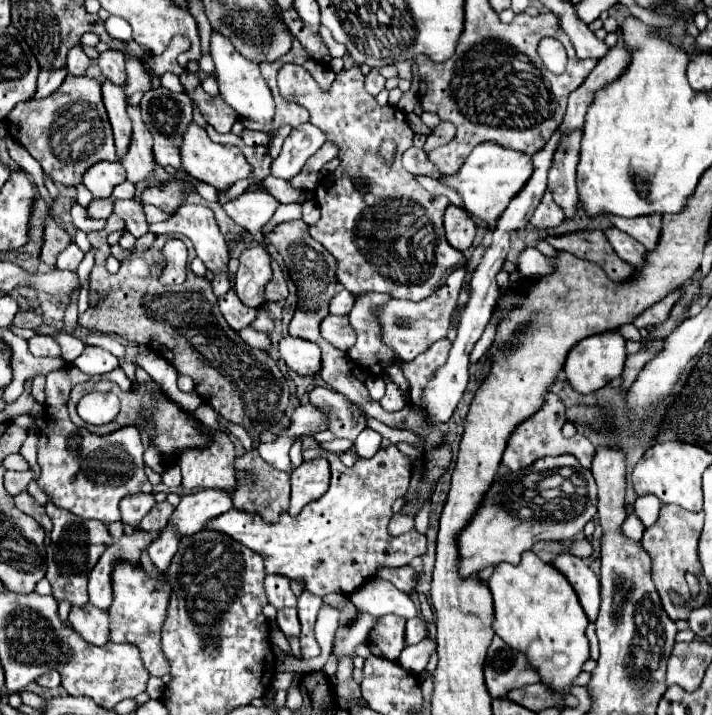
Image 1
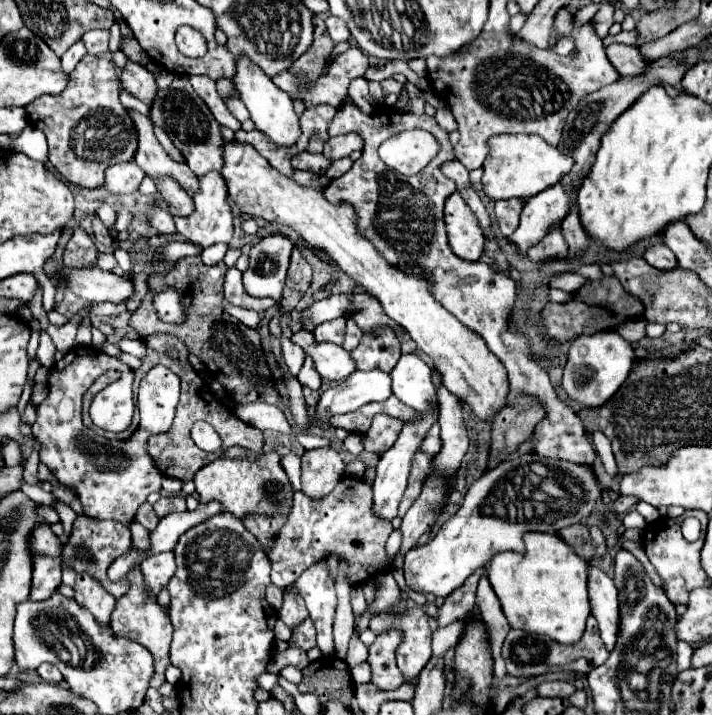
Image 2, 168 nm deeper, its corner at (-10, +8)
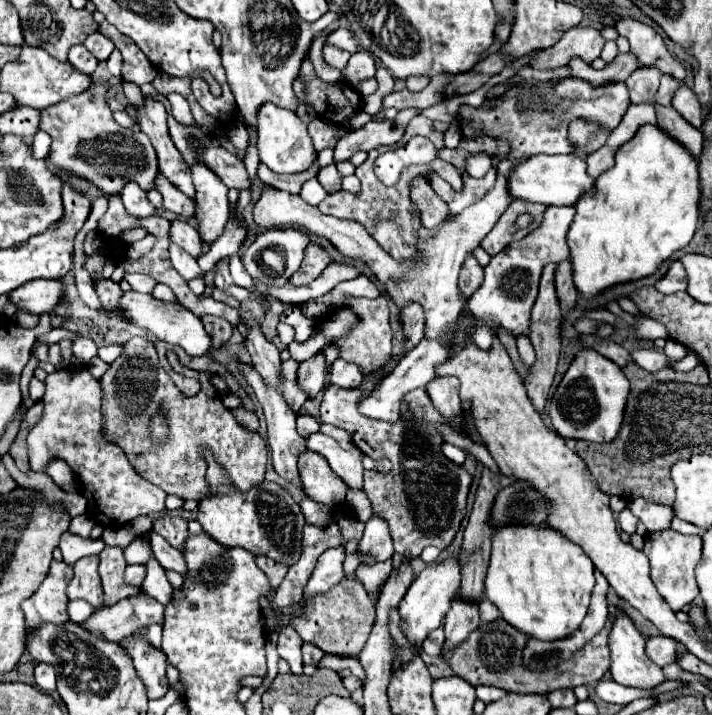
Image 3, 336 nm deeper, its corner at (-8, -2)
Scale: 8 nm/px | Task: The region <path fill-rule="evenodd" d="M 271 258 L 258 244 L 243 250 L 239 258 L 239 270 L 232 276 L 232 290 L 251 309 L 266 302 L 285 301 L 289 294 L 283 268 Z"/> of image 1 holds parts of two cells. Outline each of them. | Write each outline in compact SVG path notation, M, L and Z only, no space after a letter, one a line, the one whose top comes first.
M258 244L243 250L239 270L232 276L233 287L241 302L254 309L264 305L264 288L272 277L271 255Z
M275 259L271 262L272 266L272 277L269 282L266 283L264 288L264 300L266 302L279 302L281 300L286 300L289 294L287 288L287 281L284 278L283 268L280 267Z

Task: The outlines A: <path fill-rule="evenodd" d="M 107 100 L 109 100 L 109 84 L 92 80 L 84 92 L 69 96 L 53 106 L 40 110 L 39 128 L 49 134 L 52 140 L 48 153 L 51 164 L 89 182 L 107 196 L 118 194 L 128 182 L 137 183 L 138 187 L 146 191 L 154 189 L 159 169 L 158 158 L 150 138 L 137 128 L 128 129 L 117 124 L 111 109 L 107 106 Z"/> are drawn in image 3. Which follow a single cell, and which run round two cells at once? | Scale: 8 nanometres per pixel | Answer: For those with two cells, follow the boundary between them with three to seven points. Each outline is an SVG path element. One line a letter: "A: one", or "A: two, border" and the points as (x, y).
A: one

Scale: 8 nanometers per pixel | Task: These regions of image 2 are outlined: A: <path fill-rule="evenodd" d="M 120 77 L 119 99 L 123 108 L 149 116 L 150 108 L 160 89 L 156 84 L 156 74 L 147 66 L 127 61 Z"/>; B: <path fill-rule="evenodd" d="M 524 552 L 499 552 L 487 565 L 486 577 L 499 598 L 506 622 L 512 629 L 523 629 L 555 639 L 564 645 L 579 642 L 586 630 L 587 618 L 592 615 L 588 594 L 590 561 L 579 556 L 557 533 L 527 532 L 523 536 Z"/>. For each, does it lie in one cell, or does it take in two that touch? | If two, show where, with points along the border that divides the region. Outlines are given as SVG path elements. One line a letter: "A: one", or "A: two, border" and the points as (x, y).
A: two, border (121, 89), (132, 93), (149, 108)
B: one

